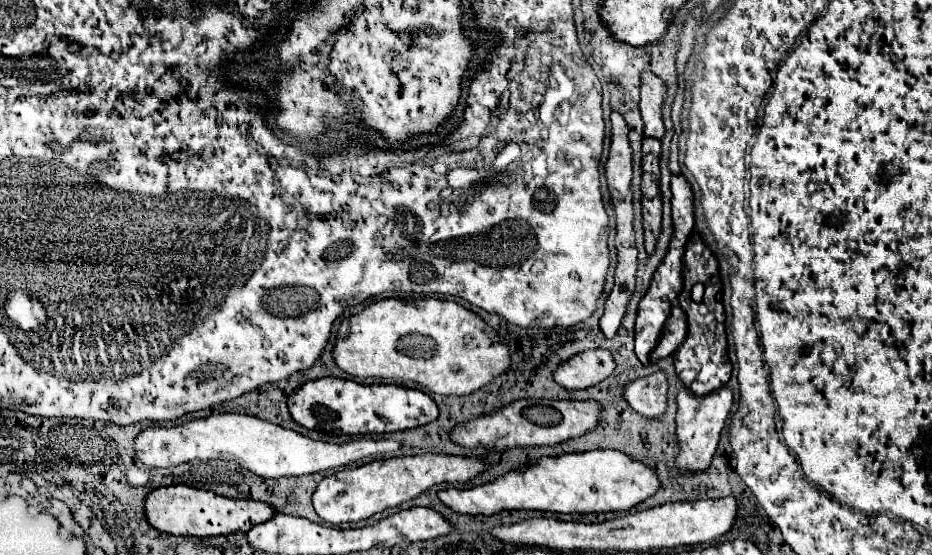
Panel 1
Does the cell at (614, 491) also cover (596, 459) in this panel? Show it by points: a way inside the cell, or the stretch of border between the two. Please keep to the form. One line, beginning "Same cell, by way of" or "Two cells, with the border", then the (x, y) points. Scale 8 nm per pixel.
Same cell, by way of (599, 475)

